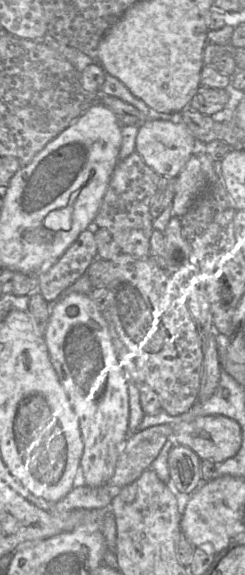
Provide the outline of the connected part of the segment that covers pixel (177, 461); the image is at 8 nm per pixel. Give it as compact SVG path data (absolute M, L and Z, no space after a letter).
M169 440L167 453L169 481L165 482L174 492L195 490L202 482L198 468L198 455L187 445Z

